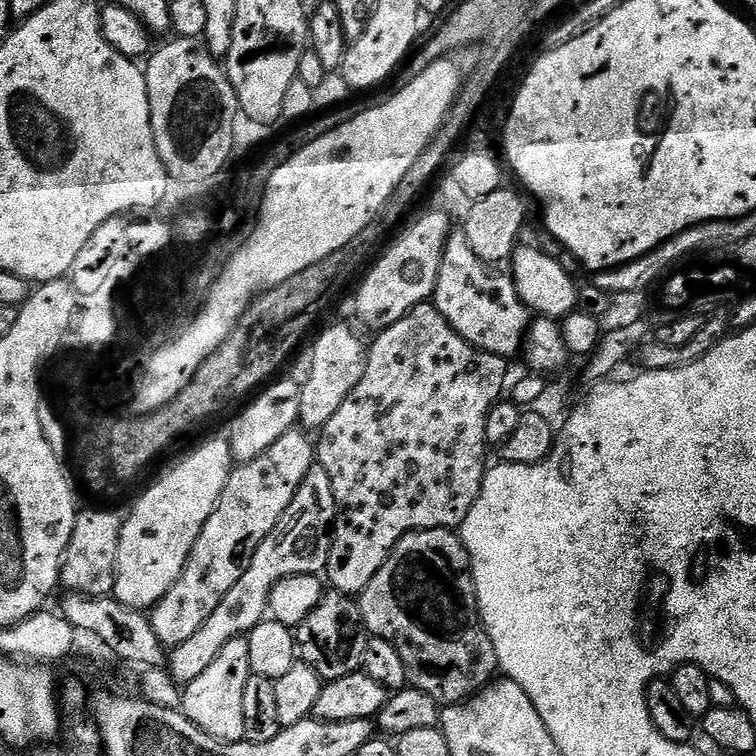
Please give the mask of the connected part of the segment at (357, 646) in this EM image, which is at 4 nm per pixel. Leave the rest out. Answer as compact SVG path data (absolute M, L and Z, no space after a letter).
M325 591L324 597L306 614L306 618L294 630L298 656L320 675L321 681L346 678L364 667L366 646L370 639L368 627L360 613L359 603L345 592Z

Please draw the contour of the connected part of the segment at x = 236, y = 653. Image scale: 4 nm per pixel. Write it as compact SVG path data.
M243 635L233 638L222 646L218 658L204 671L194 678L183 689L184 705L182 711L184 716L194 722L208 736L215 740L222 740L226 744L238 744L244 740L244 715L242 714L242 697L246 691L246 682L252 677L250 666L250 646Z

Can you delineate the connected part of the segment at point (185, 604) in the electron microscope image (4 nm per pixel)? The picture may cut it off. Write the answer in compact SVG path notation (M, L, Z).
M304 430L282 434L266 454L258 454L258 458L233 467L218 506L214 514L206 518L206 526L202 526L202 534L198 534L178 582L150 609L154 638L158 638L165 649L182 646L182 642L218 610L222 598L226 598L232 587L238 586L238 578L246 574L258 546L262 546L270 530L274 530L282 514L286 514L286 506L294 502L302 478L306 478L314 463L314 440L307 435L311 436Z

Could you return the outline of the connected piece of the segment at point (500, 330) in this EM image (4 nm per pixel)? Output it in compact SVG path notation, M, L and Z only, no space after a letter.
M449 231L442 266L438 270L434 307L462 339L480 351L505 358L519 357L524 347L524 335L528 333L530 313L511 275L495 276L492 272L495 271L474 254L464 231Z

